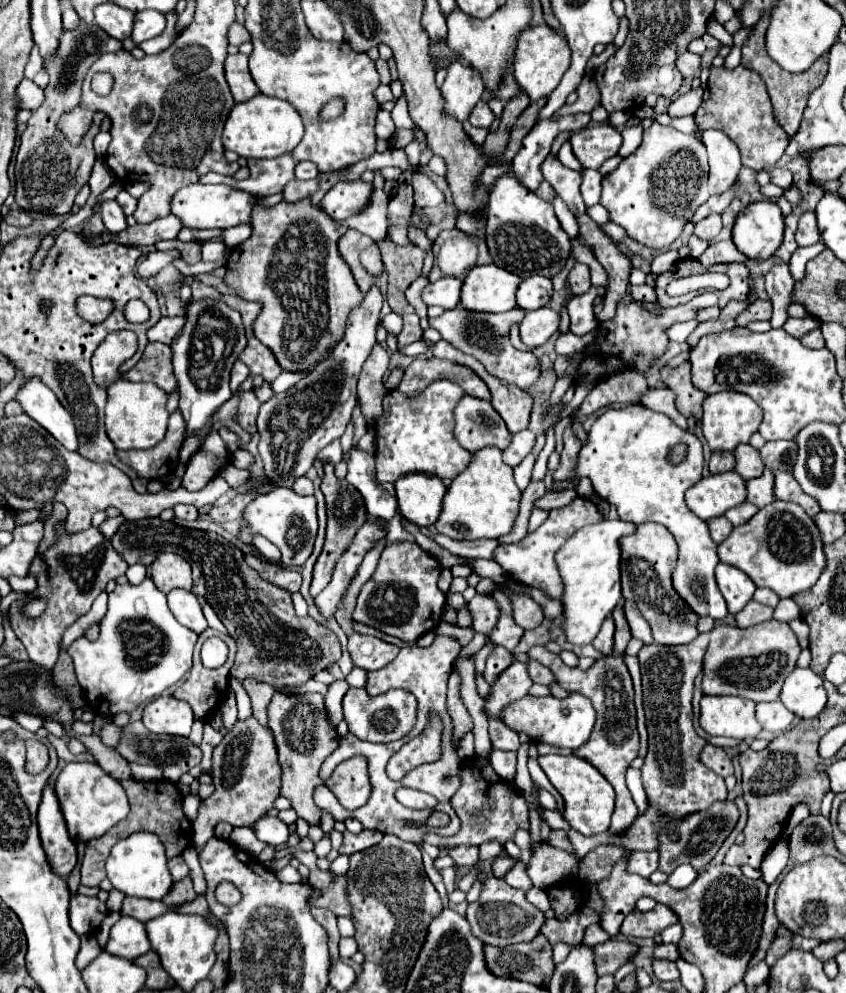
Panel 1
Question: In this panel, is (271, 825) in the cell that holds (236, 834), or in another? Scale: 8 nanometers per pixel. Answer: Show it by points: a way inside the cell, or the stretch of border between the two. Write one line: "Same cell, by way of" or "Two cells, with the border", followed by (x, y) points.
Two cells, with the border (252, 827), (255, 831), (257, 838), (261, 842), (267, 843), (270, 846)

